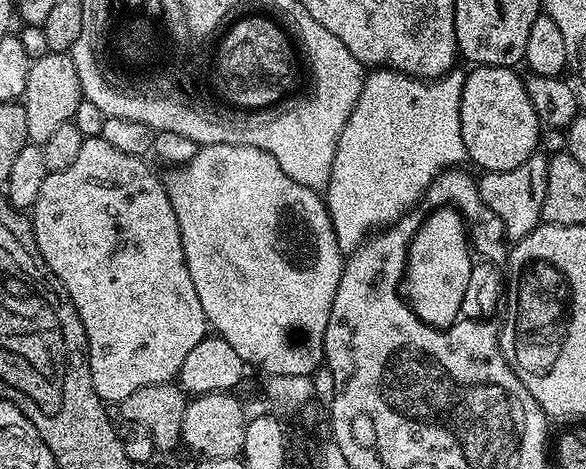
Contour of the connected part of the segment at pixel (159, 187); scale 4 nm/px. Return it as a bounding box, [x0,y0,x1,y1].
[30,136,208,402]

